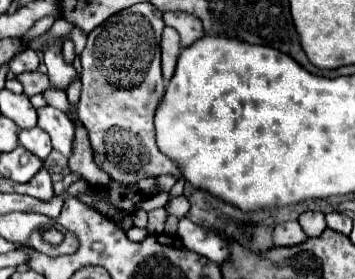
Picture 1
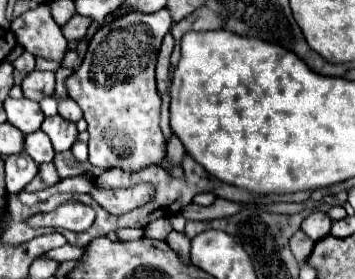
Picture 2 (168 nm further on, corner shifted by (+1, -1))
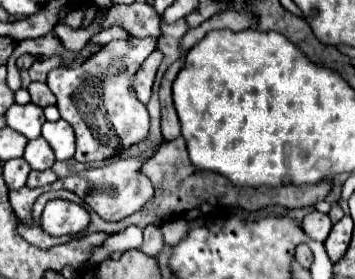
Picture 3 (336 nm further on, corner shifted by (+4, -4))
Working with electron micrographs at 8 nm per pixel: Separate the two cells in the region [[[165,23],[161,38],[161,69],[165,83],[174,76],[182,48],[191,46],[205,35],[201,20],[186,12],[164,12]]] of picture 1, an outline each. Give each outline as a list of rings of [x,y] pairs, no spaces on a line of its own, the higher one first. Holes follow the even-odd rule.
[[[164,12],[165,27],[172,27],[180,36],[182,48],[191,46],[196,40],[205,35],[201,20],[186,12]]]
[[[164,27],[160,46],[161,69],[163,72],[163,79],[167,84],[172,76],[174,76],[177,60],[182,49],[178,32],[172,27]]]

